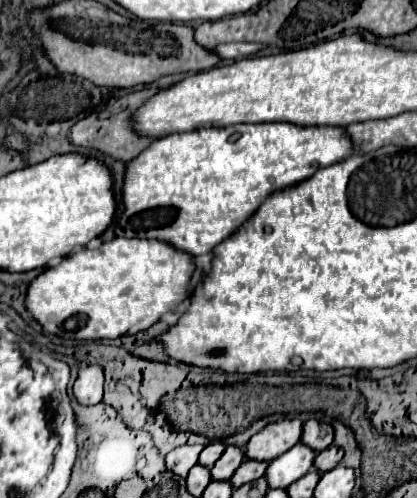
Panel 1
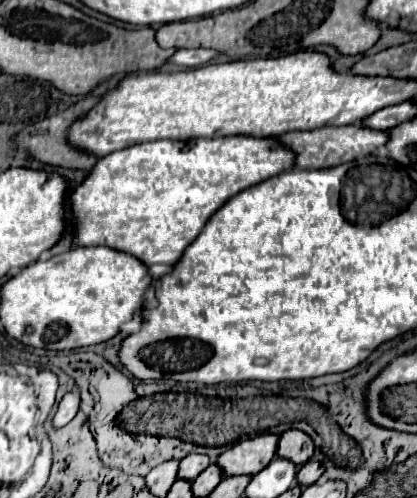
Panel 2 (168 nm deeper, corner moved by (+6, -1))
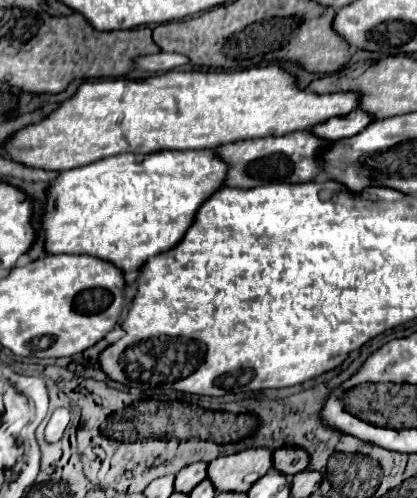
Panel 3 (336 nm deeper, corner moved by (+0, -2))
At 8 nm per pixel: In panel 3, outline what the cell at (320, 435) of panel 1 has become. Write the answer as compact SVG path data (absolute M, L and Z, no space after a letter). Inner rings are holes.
M286 445L274 451L274 467L284 475L296 475L308 469L308 463L310 463L310 455L302 447Z

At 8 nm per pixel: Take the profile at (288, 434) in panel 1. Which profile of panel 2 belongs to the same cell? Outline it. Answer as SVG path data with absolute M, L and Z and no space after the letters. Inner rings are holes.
M262 434L258 438L250 438L234 444L226 452L216 458L216 464L222 470L222 476L240 476L240 474L258 474L262 468L270 464L276 456L278 436Z

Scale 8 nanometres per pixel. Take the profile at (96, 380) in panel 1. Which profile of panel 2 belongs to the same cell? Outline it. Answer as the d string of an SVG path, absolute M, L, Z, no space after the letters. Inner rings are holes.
M72 390L72 392L68 392L68 394L62 398L62 402L58 404L58 410L56 410L54 418L52 418L52 426L54 426L54 428L66 426L66 424L76 416L78 408L80 408L80 396L78 396L76 390Z

